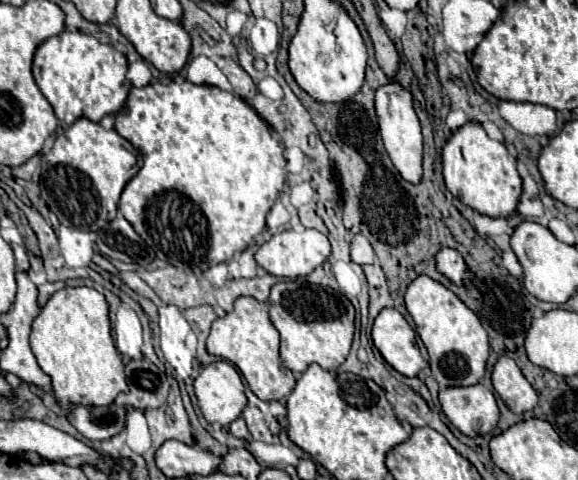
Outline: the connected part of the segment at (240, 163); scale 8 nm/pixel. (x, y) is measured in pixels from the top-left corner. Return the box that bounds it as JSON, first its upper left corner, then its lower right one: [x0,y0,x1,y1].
[115,81,287,271]

